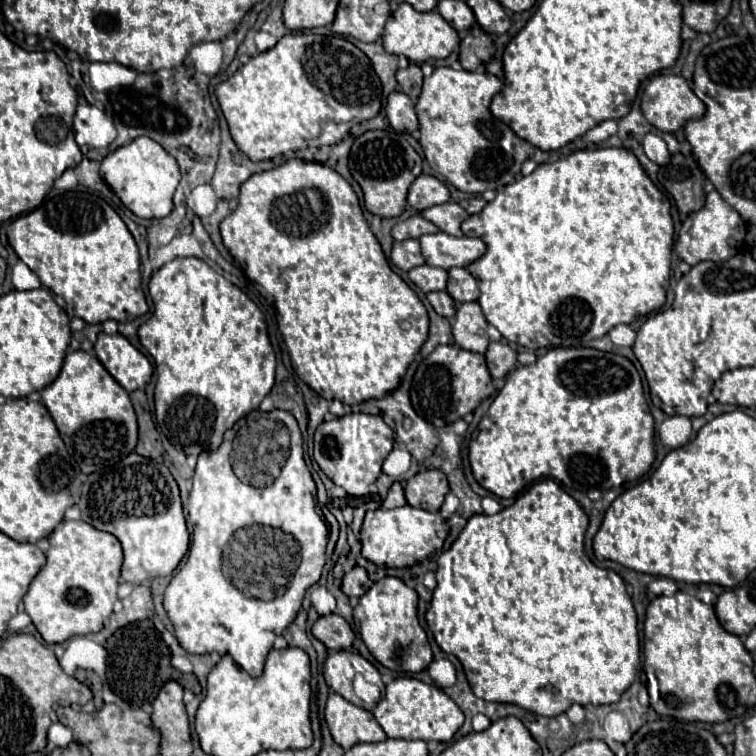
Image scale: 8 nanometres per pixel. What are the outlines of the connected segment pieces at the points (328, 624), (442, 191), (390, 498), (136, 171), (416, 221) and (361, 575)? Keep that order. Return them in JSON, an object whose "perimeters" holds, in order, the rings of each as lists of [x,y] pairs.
{"perimeters":[[[[339,614],[321,616],[313,624],[311,632],[319,642],[323,642],[331,650],[349,650],[353,644],[353,638],[355,638],[351,626]]],[[[427,174],[417,176],[417,180],[411,184],[409,196],[407,196],[409,206],[417,212],[437,206],[437,204],[445,204],[447,200],[449,200],[447,186],[441,180],[437,180],[435,176],[427,176]]],[[[393,482],[393,486],[389,488],[389,494],[387,494],[383,506],[385,508],[399,508],[399,506],[405,506],[405,504],[407,504],[407,500],[403,496],[403,486],[399,482]]],[[[139,136],[115,152],[109,152],[101,162],[101,176],[135,216],[147,220],[165,218],[173,210],[173,192],[181,180],[173,156],[147,136]]],[[[415,214],[405,222],[395,224],[391,234],[395,240],[407,240],[407,238],[421,238],[423,234],[433,234],[433,232],[439,232],[439,228],[433,222],[425,220],[421,214]]],[[[355,566],[351,572],[347,572],[343,576],[343,584],[341,584],[341,590],[347,594],[347,596],[363,596],[369,588],[373,586],[373,582],[369,580],[365,568],[361,566]]]]}

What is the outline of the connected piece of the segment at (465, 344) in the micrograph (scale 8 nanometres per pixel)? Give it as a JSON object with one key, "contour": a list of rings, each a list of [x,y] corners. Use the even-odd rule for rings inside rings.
{"contour":[[[477,302],[459,304],[453,320],[453,338],[455,344],[463,350],[483,354],[487,350],[487,320]]]}

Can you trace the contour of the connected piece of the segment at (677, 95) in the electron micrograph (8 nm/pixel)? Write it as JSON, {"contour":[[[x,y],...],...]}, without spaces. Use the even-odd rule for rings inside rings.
{"contour":[[[655,74],[649,78],[643,96],[641,96],[641,112],[643,116],[661,132],[675,132],[687,120],[701,118],[705,114],[705,104],[693,94],[687,80],[677,74]]]}

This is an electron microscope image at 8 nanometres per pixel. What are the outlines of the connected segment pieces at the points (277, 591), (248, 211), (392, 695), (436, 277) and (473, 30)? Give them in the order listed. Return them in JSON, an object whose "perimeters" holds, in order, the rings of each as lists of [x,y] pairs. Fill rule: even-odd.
{"perimeters":[[[[273,410],[269,412],[269,416],[273,416],[273,420],[281,420],[289,428],[289,460],[285,462],[281,476],[275,480],[273,486],[263,490],[247,486],[241,480],[237,480],[237,476],[233,476],[229,464],[231,443],[238,429],[246,424],[246,418],[240,419],[233,428],[226,431],[223,444],[221,443],[215,452],[203,452],[199,456],[193,476],[193,490],[187,502],[189,520],[193,522],[189,556],[185,566],[173,576],[173,580],[165,588],[163,598],[163,608],[175,628],[175,636],[179,636],[179,644],[189,654],[229,654],[235,660],[235,664],[239,664],[253,678],[263,674],[263,664],[269,650],[273,648],[273,640],[295,620],[305,590],[319,580],[325,564],[325,546],[329,538],[329,530],[315,510],[317,490],[311,472],[307,470],[303,460],[303,438],[297,420],[285,410]]],[[[297,158],[287,160],[285,164],[281,164],[273,170],[253,174],[249,180],[245,180],[245,184],[241,184],[237,208],[221,222],[221,236],[223,236],[225,248],[231,252],[233,260],[243,266],[247,278],[254,284],[259,284],[261,286],[260,294],[275,306],[274,308],[277,308],[279,322],[281,322],[279,330],[281,330],[287,350],[291,354],[291,366],[309,388],[313,388],[319,396],[323,396],[327,400],[339,400],[339,402],[351,406],[351,404],[361,404],[365,400],[383,398],[399,386],[407,366],[411,364],[413,356],[419,352],[421,344],[427,338],[427,328],[429,328],[427,310],[425,310],[423,302],[419,300],[419,296],[389,268],[375,234],[371,232],[369,224],[363,218],[363,212],[361,212],[361,206],[359,206],[359,200],[357,200],[353,188],[349,186],[349,182],[343,176],[339,176],[335,170],[331,170],[325,164],[305,162],[305,160],[297,160]]],[[[397,678],[387,684],[387,692],[375,706],[373,716],[389,738],[403,740],[449,742],[463,726],[463,712],[457,708],[457,704],[439,686],[425,684],[417,678]]],[[[423,264],[423,266],[417,266],[417,268],[409,270],[409,280],[417,288],[421,288],[425,294],[433,292],[433,290],[445,290],[445,286],[447,286],[447,270]]],[[[473,24],[467,32],[467,36],[459,44],[459,62],[465,70],[475,72],[477,68],[485,66],[493,56],[493,40],[479,24]]]]}

